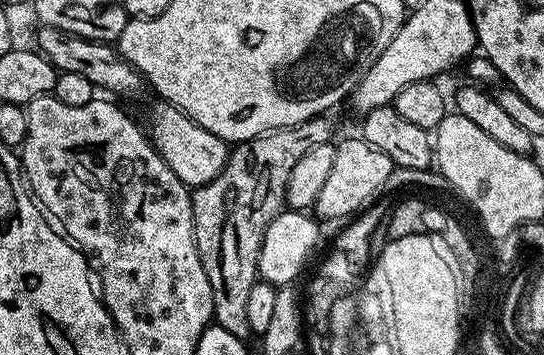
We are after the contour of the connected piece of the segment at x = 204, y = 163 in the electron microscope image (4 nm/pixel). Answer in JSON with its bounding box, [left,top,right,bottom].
[146,99,229,190]

